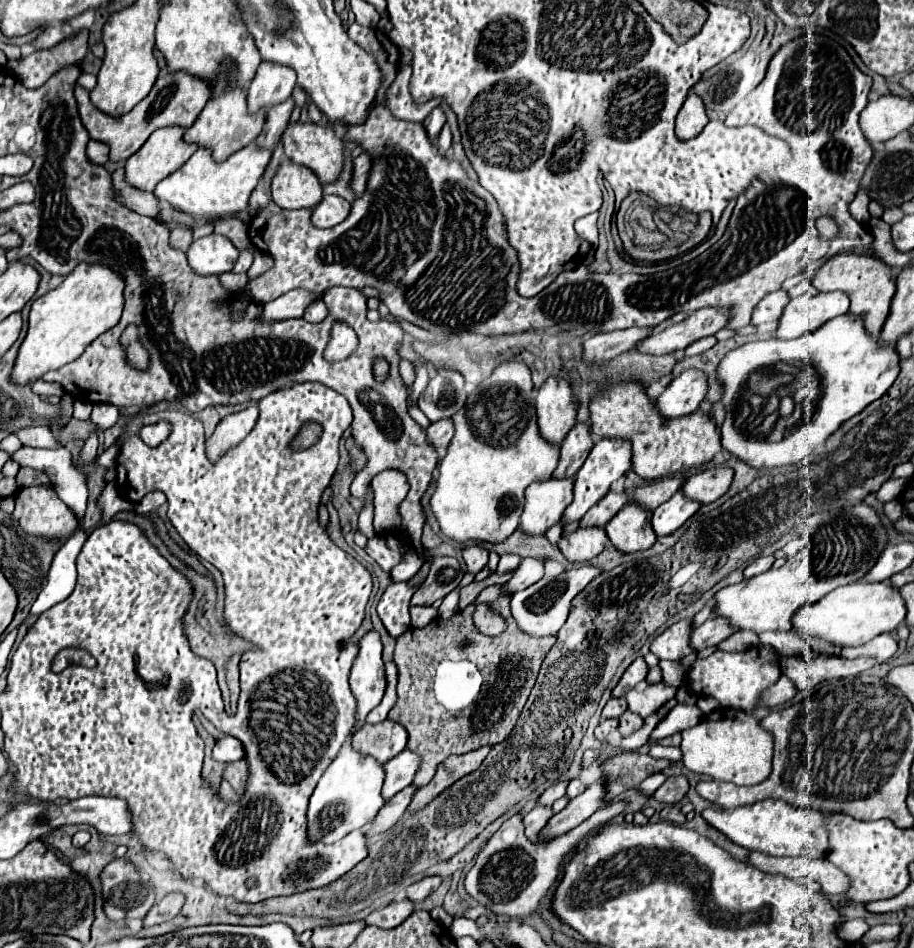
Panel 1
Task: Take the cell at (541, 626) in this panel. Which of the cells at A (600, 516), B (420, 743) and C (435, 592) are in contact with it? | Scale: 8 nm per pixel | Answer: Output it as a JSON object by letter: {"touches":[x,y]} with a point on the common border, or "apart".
{"A":"apart","B":{"touches":[520,628]},"C":"apart"}

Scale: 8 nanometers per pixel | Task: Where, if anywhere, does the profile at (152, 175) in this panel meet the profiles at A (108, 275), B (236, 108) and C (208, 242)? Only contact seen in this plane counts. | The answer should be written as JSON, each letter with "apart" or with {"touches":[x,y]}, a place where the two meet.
{"A":"apart","B":{"touches":[188,142]},"C":"apart"}

